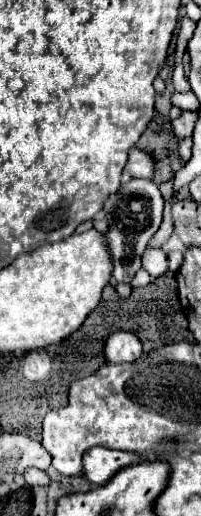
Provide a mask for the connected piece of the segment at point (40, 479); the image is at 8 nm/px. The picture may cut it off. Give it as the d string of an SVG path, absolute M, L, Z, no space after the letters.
M29 468L25 472L24 478L29 486L45 486L45 484L49 484L49 476L45 472L37 470L37 468Z

